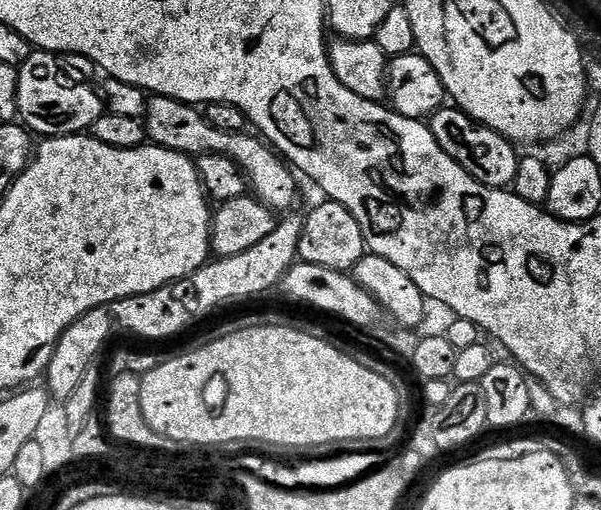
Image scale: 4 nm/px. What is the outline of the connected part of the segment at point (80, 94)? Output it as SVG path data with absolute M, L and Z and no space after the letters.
M35 50L28 61L18 68L18 113L21 122L35 136L57 137L60 135L80 135L89 132L96 120L104 113L104 100L101 90L86 80L86 75L78 67L73 67L69 58L52 51Z

